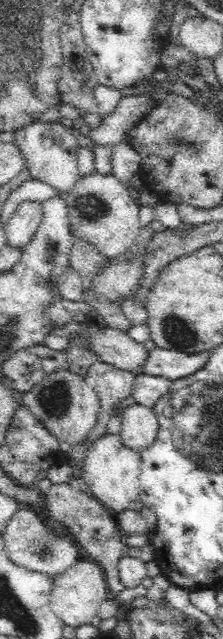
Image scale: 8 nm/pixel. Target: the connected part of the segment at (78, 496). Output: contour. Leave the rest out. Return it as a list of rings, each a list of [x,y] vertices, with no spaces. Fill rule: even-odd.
[[[72,475],[66,482],[53,483],[45,494],[48,497],[46,509],[52,515],[52,519],[60,521],[68,529],[72,539],[76,539],[76,543],[86,547],[90,558],[96,559],[96,563],[104,567],[104,578],[111,596],[124,589],[125,586],[118,577],[117,563],[120,557],[136,557],[132,553],[134,549],[120,542],[120,529],[117,522],[104,510],[104,506],[94,497],[86,482]]]

